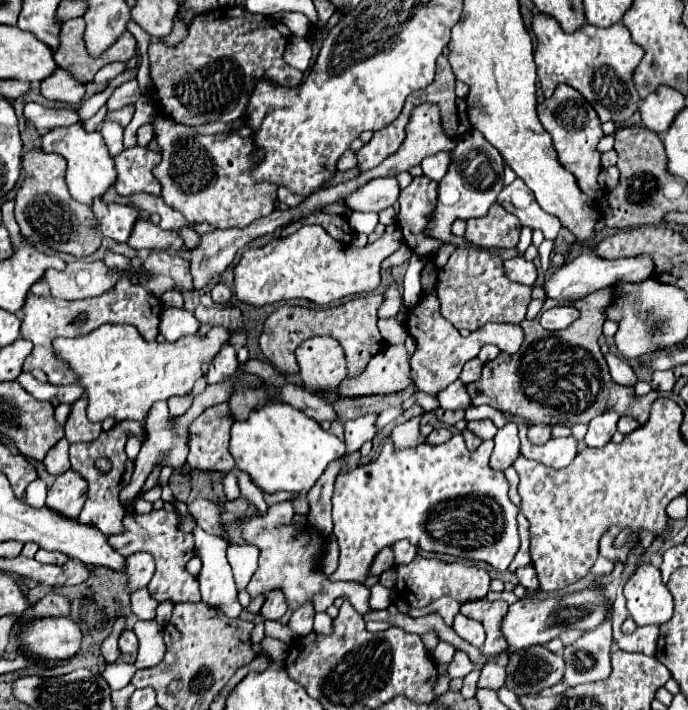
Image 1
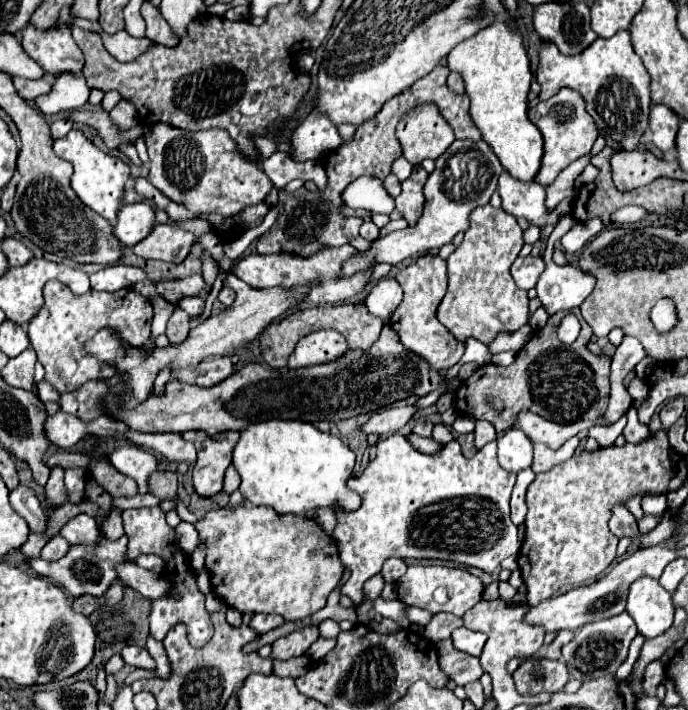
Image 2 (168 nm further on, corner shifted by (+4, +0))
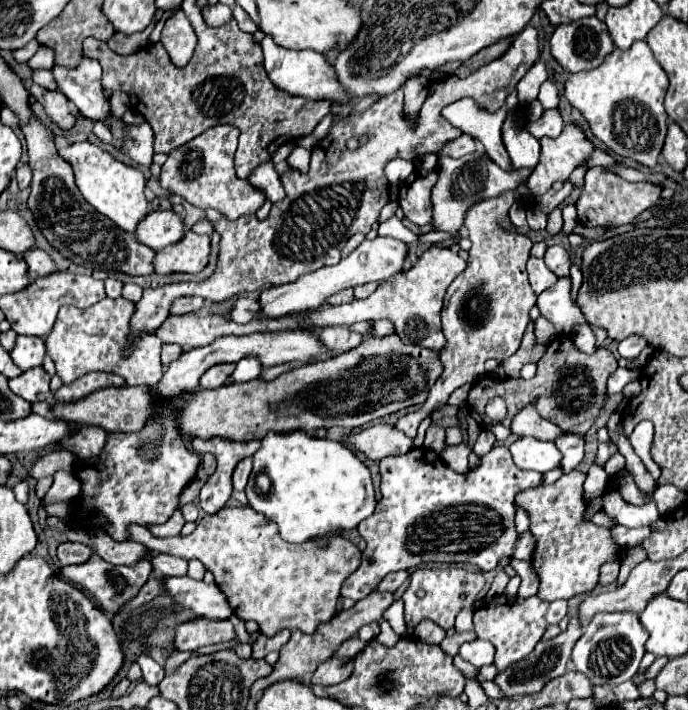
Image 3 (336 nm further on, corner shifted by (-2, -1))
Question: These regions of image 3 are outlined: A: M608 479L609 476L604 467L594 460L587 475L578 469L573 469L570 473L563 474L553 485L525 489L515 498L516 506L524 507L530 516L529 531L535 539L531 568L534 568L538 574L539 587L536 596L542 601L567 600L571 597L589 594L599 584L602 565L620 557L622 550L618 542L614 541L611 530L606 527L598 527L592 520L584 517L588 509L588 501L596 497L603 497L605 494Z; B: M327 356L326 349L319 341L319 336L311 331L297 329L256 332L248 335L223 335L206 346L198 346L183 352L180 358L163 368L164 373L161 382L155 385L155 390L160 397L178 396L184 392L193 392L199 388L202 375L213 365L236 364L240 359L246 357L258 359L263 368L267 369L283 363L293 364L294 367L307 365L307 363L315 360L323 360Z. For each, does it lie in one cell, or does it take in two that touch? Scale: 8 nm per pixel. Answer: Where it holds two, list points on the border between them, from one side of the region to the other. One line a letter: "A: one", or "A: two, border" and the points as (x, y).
A: two, border (587, 475), (583, 488), (584, 496), (588, 500)
B: one

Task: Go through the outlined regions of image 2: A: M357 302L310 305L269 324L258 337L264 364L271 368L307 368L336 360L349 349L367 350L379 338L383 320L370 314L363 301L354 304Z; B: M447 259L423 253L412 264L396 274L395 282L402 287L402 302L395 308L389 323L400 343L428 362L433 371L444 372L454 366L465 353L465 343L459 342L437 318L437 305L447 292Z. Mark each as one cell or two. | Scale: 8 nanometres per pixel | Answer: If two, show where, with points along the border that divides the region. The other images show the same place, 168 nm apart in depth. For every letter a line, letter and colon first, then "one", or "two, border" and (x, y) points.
A: two, border (349, 348), (335, 329), (317, 329), (304, 335), (296, 343), (288, 356), (287, 366)
B: one

